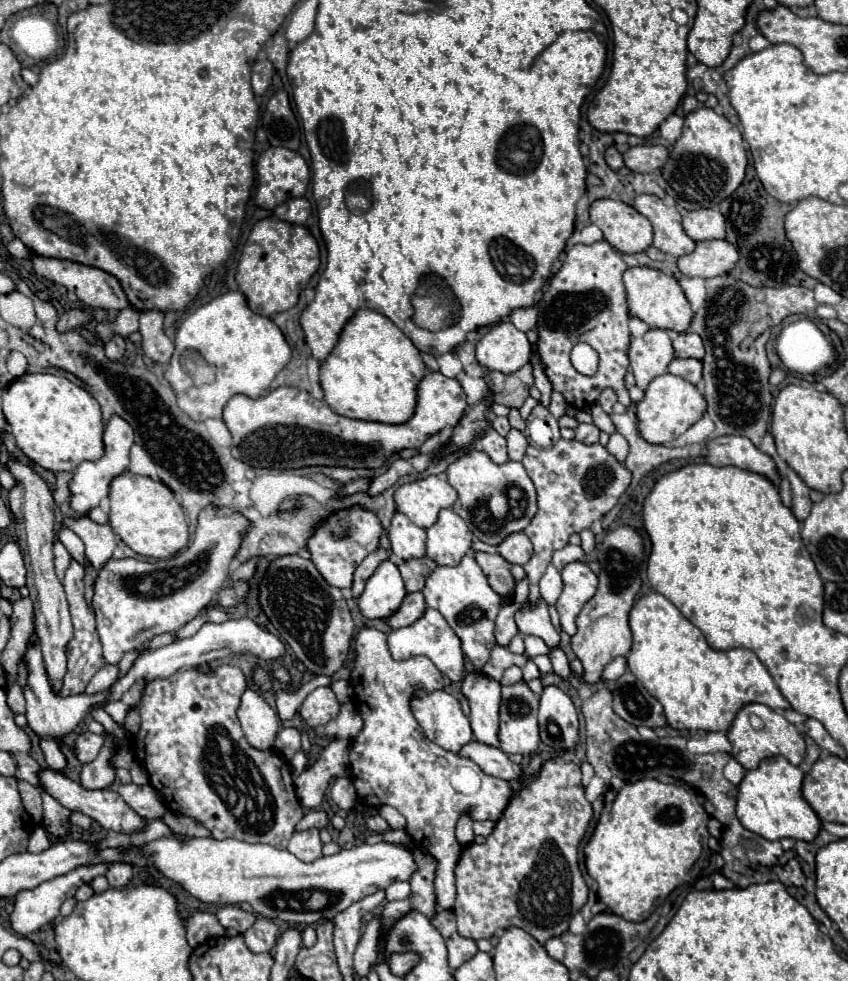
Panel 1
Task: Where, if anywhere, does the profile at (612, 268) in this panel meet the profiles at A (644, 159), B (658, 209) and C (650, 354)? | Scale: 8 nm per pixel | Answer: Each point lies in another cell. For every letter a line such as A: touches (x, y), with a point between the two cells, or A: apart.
A: apart
B: apart
C: touches (627, 353)

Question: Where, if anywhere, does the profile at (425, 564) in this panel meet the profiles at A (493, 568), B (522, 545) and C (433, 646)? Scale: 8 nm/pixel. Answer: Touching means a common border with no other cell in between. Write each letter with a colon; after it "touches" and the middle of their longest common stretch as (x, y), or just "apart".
A: apart
B: apart
C: apart

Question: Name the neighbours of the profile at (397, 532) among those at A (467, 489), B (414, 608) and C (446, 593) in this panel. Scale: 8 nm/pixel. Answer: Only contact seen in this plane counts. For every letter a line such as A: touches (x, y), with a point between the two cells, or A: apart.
A: apart
B: apart
C: apart

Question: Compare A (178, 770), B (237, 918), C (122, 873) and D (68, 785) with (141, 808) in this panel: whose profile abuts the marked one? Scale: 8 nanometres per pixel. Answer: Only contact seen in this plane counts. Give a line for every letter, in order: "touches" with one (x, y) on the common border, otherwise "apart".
A: touches (158, 796)
B: apart
C: apart
D: touches (128, 804)

